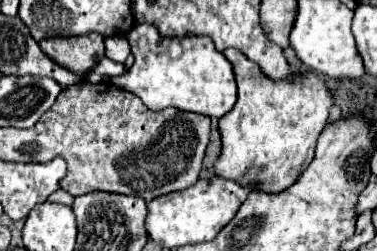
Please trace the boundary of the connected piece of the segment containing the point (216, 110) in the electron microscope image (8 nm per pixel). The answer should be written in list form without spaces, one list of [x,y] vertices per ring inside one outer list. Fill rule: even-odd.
[[[138,23],[128,33],[134,65],[120,77],[112,77],[110,83],[138,95],[144,105],[152,111],[162,111],[166,107],[176,107],[180,111],[192,111],[208,117],[226,115],[236,103],[236,81],[230,61],[216,51],[212,39],[208,37],[162,37],[158,29],[150,23]],[[182,41],[182,55],[172,59],[168,55],[170,43]]]

